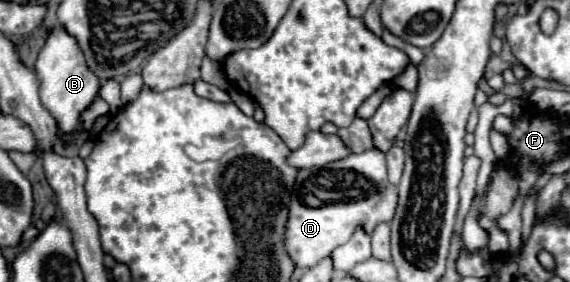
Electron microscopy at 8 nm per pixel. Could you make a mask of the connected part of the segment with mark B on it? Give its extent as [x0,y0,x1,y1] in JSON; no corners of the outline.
[36,26,100,132]

